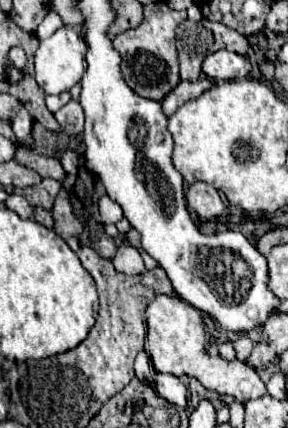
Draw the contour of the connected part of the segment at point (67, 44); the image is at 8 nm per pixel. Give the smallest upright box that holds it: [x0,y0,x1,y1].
[35,26,87,94]

